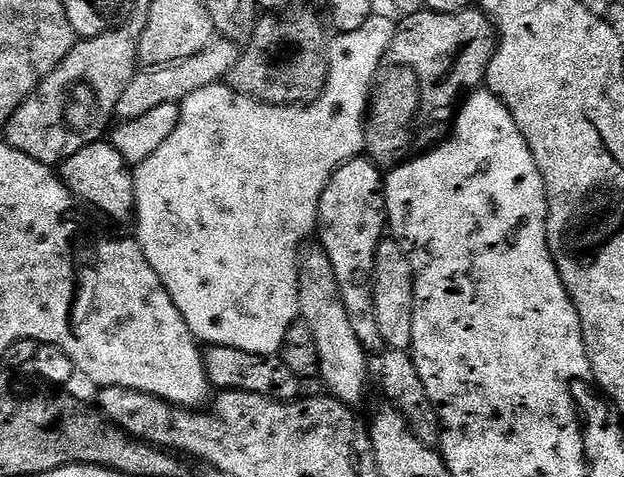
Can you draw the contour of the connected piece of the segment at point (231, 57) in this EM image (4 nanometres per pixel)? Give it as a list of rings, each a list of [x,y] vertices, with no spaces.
[[[217,39],[212,45],[199,51],[199,55],[191,55],[191,59],[183,59],[170,65],[146,68],[144,71],[138,72],[137,76],[131,79],[131,83],[127,83],[127,91],[123,91],[123,99],[119,99],[116,116],[121,121],[139,119],[139,115],[147,115],[147,111],[155,111],[155,107],[163,107],[163,103],[183,102],[187,99],[187,95],[191,95],[195,91],[203,91],[203,87],[211,87],[224,82],[235,67],[235,63],[241,60],[241,55],[242,50],[239,48],[238,42]]]

